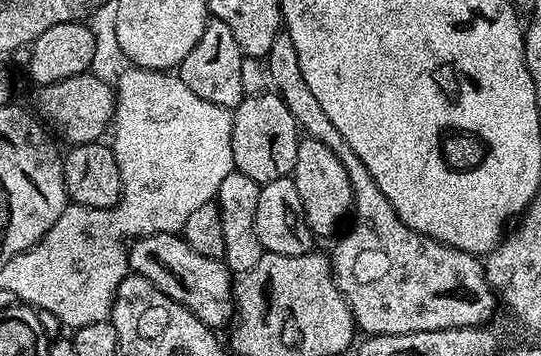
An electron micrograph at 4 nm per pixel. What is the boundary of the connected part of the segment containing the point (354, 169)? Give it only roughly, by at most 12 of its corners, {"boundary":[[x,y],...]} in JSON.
{"boundary":[[277,35],[265,69],[347,169],[333,275],[366,336],[480,328],[484,262],[411,229]]}

